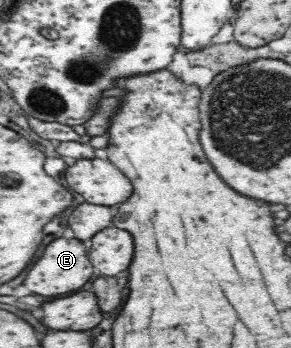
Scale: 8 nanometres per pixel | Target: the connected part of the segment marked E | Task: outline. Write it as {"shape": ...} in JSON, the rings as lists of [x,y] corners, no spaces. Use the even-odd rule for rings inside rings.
{"shape":[[[57,238],[49,246],[45,246],[41,258],[29,270],[25,286],[33,294],[41,294],[41,296],[57,296],[57,294],[73,292],[91,280],[93,266],[87,256],[88,250],[78,238]],[[49,280],[55,280],[55,282],[49,282]]]}

